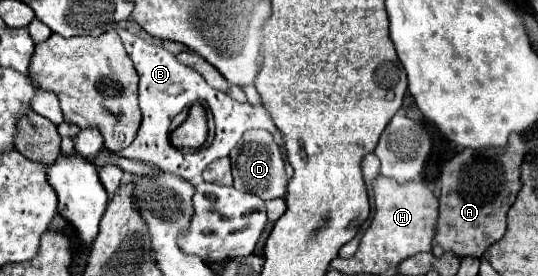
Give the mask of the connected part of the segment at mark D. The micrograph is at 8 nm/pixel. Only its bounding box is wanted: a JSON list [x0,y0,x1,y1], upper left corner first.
[230,131,288,201]

